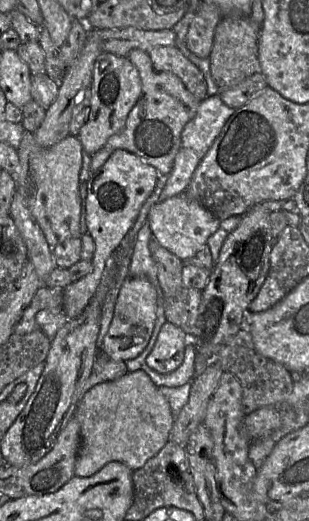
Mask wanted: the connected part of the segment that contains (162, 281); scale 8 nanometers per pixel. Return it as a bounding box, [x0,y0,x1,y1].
[149,238,184,297]

